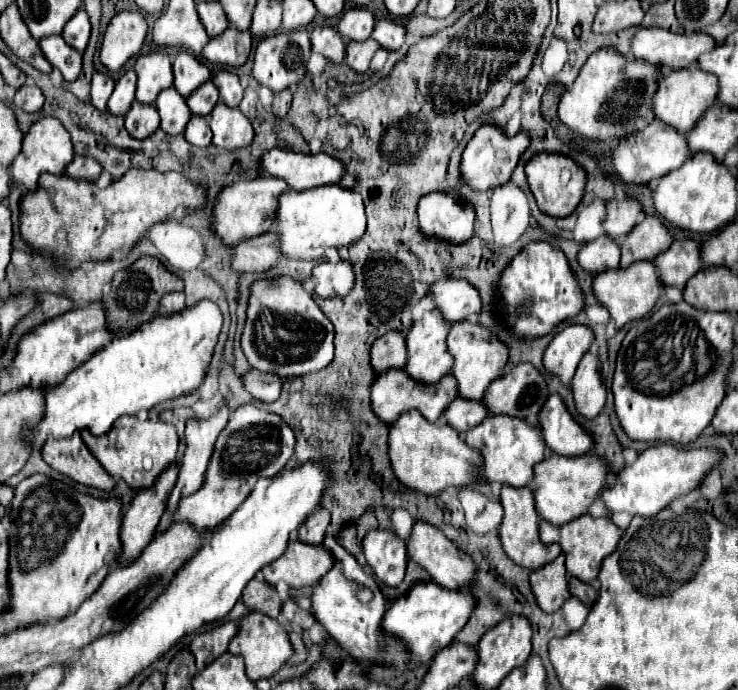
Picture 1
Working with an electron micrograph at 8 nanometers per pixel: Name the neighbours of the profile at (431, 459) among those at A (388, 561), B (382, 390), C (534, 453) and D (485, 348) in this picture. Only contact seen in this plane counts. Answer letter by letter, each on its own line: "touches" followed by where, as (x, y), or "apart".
A: apart
B: touches (421, 413)
C: touches (480, 454)
D: apart

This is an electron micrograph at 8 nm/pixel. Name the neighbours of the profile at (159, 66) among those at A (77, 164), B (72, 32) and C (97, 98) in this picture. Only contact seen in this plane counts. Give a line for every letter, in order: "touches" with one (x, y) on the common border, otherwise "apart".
A: apart
B: apart
C: apart

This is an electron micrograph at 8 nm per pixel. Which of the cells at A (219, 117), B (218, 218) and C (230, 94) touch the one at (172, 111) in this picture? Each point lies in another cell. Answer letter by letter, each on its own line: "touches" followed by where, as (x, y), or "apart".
A: apart
B: apart
C: apart

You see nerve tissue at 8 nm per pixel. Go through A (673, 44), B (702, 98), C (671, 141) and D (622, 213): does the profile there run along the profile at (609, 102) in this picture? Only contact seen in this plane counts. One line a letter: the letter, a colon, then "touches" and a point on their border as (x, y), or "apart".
A: touches (646, 60)
B: touches (653, 98)
C: touches (635, 131)
D: apart

